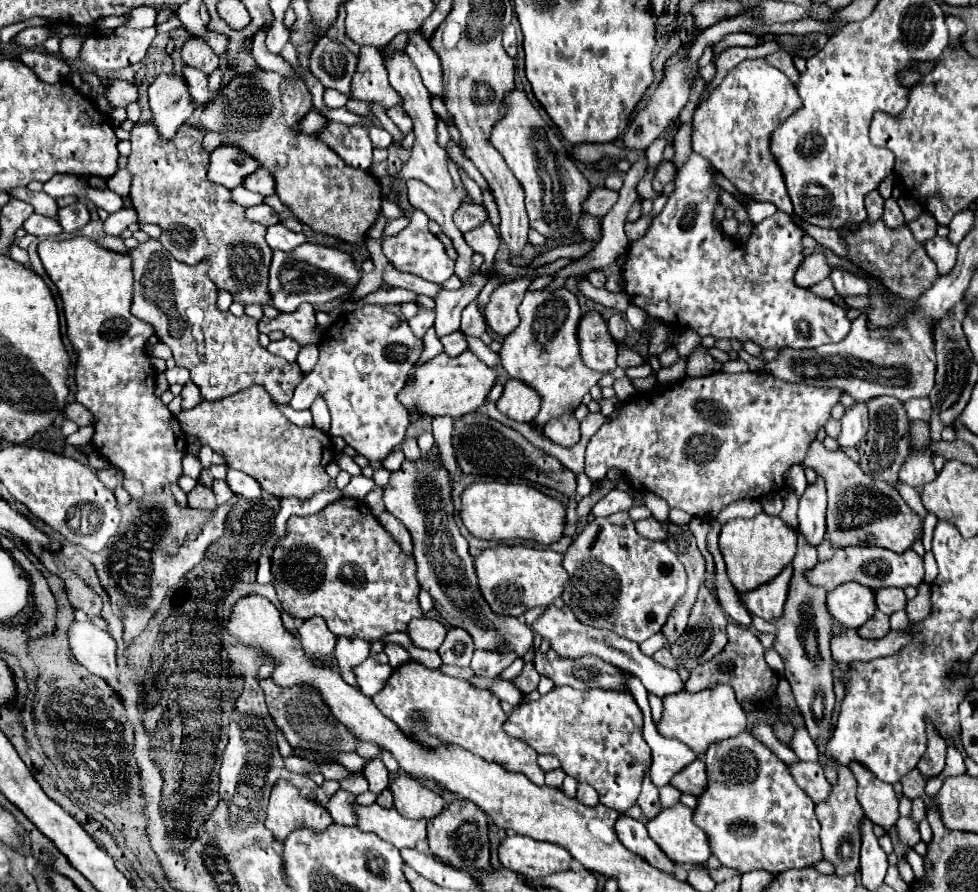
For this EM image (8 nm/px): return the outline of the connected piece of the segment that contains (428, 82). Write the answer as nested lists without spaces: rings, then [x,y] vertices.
[[[418,31],[408,33],[408,35],[410,35],[410,41],[408,41],[408,47],[404,51],[410,55],[410,59],[414,61],[414,65],[418,67],[426,89],[430,91],[432,97],[446,99],[438,55],[434,53],[434,49],[430,47],[430,43]]]

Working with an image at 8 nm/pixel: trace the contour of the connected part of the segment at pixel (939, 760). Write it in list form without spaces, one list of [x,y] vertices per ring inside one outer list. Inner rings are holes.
[[[928,727],[928,749],[918,763],[918,771],[926,779],[932,779],[944,771],[944,765],[946,765],[946,743],[942,737],[938,737],[936,731],[932,733],[932,727]]]

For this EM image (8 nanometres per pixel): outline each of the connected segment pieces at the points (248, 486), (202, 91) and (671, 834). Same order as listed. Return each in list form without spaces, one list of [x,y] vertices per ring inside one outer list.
[[[228,469],[226,473],[226,483],[228,487],[232,489],[232,493],[236,495],[242,495],[246,499],[258,499],[262,495],[262,489],[260,485],[246,473],[242,471],[234,471],[234,469]]]
[[[188,65],[182,69],[182,75],[188,81],[188,91],[194,97],[196,105],[204,107],[212,97],[212,93],[208,91],[208,77],[204,77],[204,73],[200,73],[198,69],[192,69]]]
[[[678,803],[662,809],[652,821],[646,823],[650,837],[672,861],[706,863],[710,857],[708,837],[692,821],[692,815],[692,809]]]

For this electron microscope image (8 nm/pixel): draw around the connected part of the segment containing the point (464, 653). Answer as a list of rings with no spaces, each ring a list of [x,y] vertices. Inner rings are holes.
[[[452,627],[444,639],[444,643],[438,649],[442,661],[446,665],[460,665],[466,667],[470,665],[472,653],[474,653],[474,641],[470,633],[466,633],[460,627]]]

